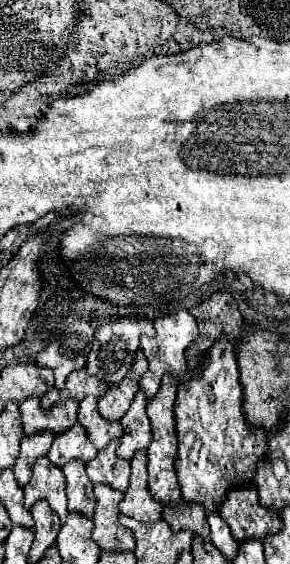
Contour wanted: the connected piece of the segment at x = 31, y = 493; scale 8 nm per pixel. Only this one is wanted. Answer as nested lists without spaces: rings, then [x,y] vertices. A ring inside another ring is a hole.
[[[44,456],[38,458],[32,468],[32,480],[24,488],[24,506],[30,510],[34,502],[46,500],[50,508],[58,514],[60,522],[66,520],[66,482],[62,470],[52,466],[52,462]]]

